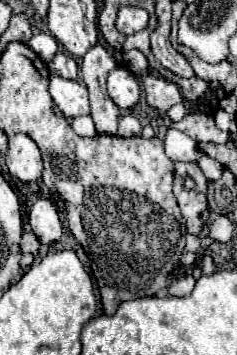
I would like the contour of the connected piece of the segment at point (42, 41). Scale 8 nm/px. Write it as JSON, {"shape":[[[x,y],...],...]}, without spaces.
{"shape":[[[39,32],[35,36],[31,36],[31,40],[27,42],[27,46],[43,60],[43,62],[51,62],[55,52],[57,52],[57,40],[51,36],[51,34],[45,34],[45,32]]]}

